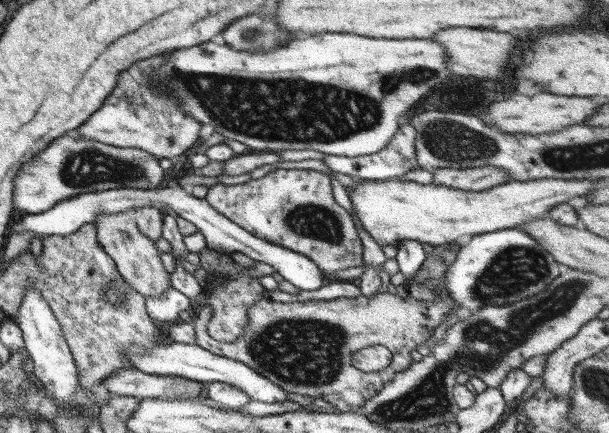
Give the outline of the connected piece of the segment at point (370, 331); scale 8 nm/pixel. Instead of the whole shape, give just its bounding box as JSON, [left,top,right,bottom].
[195,243,459,412]

